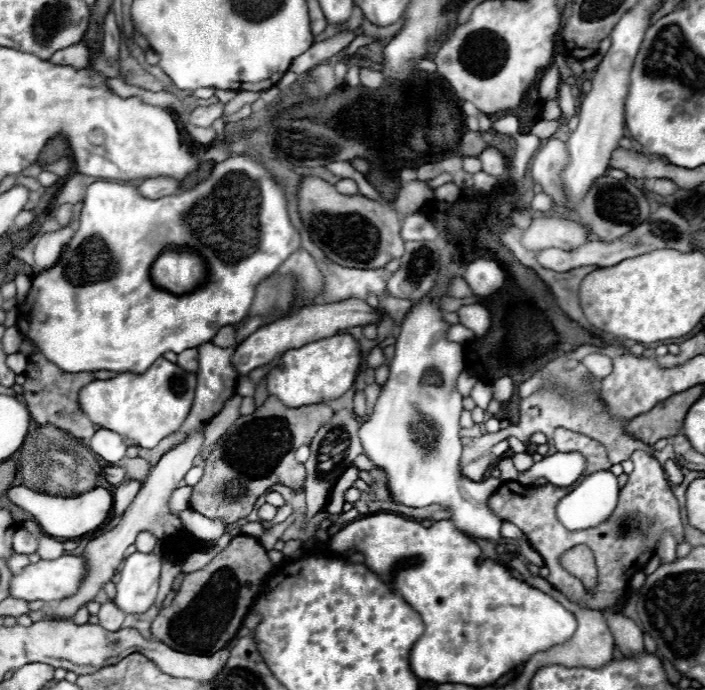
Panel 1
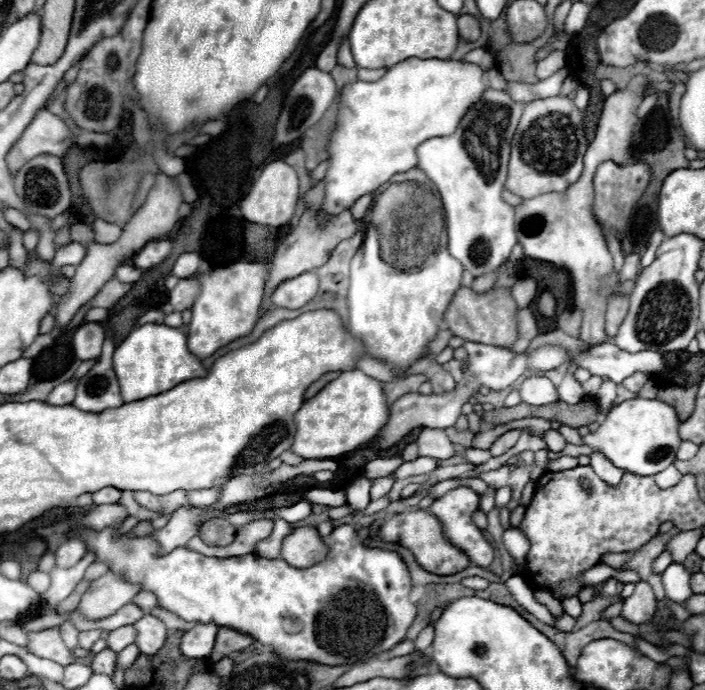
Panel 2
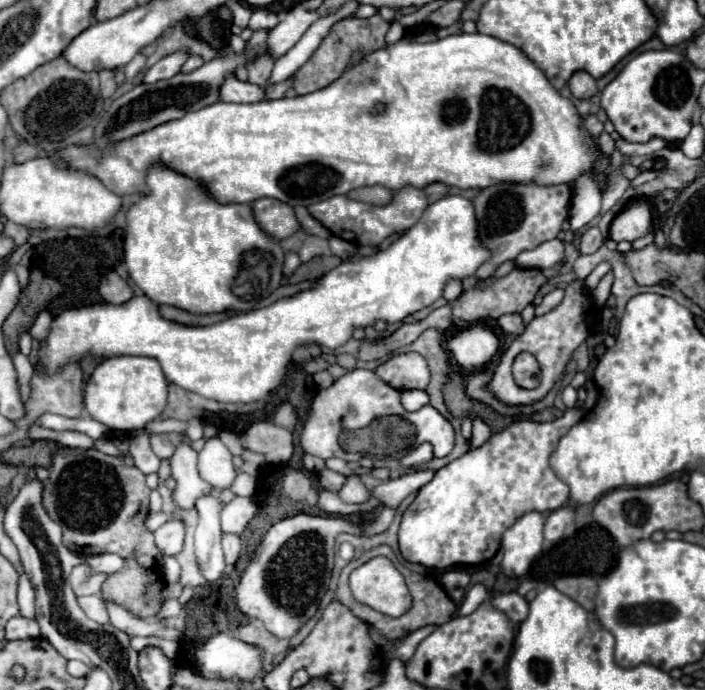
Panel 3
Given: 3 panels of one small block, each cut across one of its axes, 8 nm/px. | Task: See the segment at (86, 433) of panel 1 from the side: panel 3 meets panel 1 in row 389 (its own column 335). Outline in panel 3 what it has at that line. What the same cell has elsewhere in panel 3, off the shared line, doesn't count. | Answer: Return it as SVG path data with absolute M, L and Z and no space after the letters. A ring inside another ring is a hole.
M374 14L372 18L360 20L360 18L344 18L340 22L336 22L330 32L326 34L326 38L322 40L322 44L318 46L318 50L308 58L308 62L296 70L296 74L292 76L292 88L296 90L296 94L310 94L316 90L322 90L326 86L330 86L334 80L338 80L350 60L350 54L356 48L364 48L366 52L374 52L384 48L384 34L388 32L390 24L380 16Z

